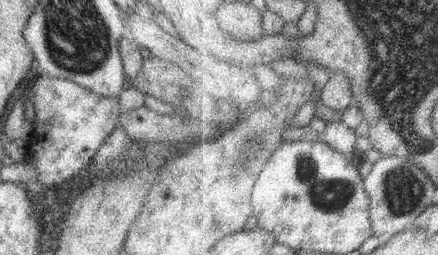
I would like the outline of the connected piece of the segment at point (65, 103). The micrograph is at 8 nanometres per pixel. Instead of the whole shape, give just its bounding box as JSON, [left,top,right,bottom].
[23,74,120,188]

